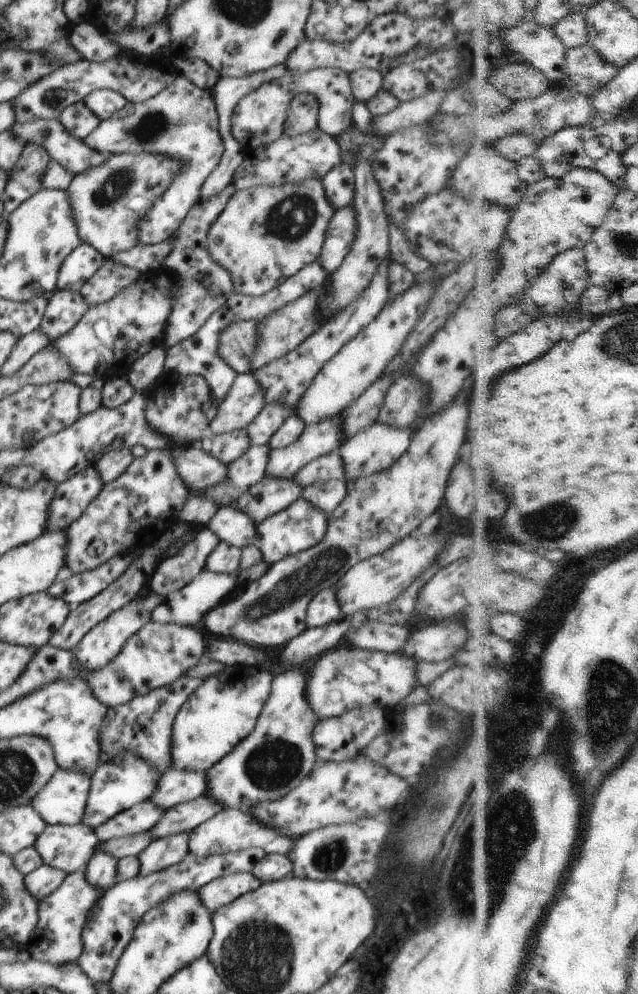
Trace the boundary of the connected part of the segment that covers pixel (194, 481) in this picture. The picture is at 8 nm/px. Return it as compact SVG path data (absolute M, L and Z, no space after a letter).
M199 443L186 448L184 452L173 453L174 466L182 482L190 491L202 491L226 482L227 464L206 454Z

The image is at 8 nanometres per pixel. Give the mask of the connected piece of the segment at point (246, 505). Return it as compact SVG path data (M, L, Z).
M266 476L256 486L243 492L236 504L250 516L250 520L254 520L254 524L259 525L302 497L302 490L296 480Z

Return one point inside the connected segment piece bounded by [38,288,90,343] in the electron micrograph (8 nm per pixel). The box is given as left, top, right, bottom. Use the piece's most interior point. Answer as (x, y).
(64, 308)

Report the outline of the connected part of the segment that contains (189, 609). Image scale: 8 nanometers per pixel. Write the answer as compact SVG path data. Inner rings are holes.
M204 569L190 584L166 595L166 600L156 606L152 611L151 620L161 622L163 627L165 627L167 623L172 623L202 629L204 616L206 616L212 608L216 608L222 600L225 600L227 595L235 588L236 584L237 576L234 573L216 574L215 572Z

